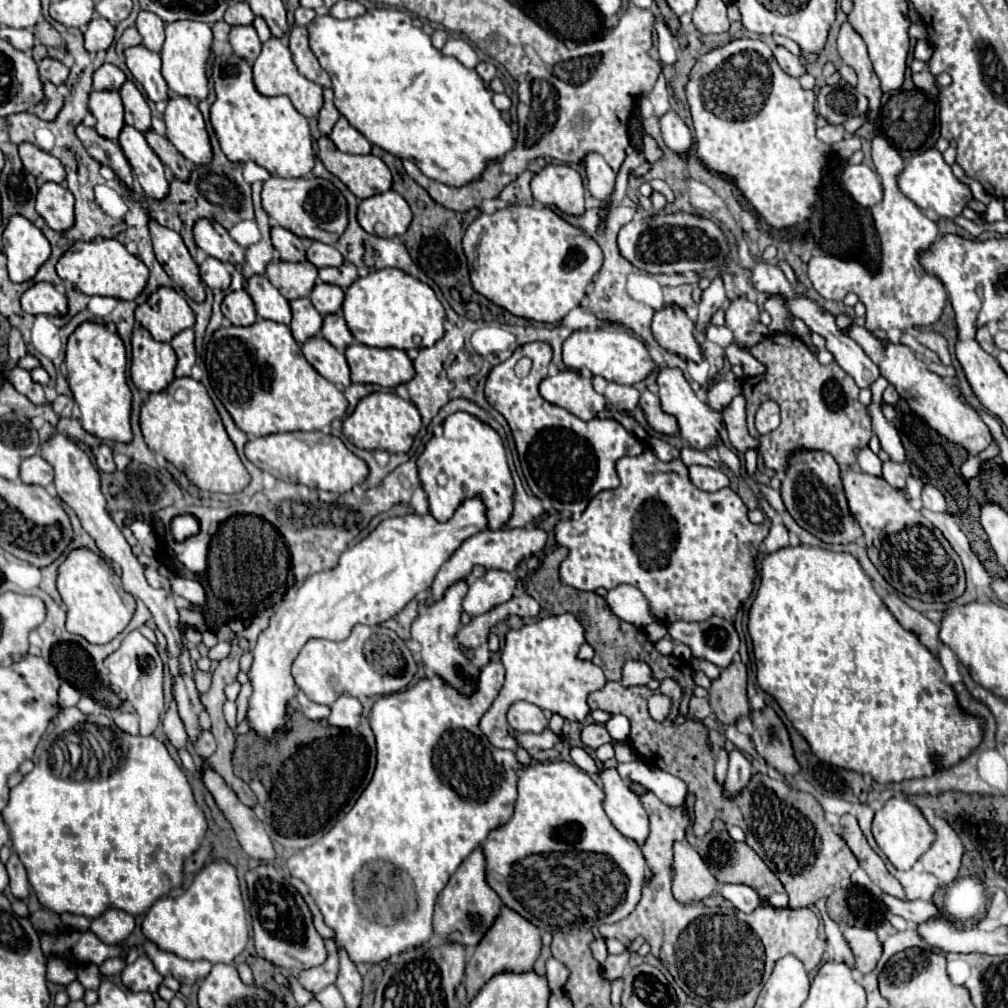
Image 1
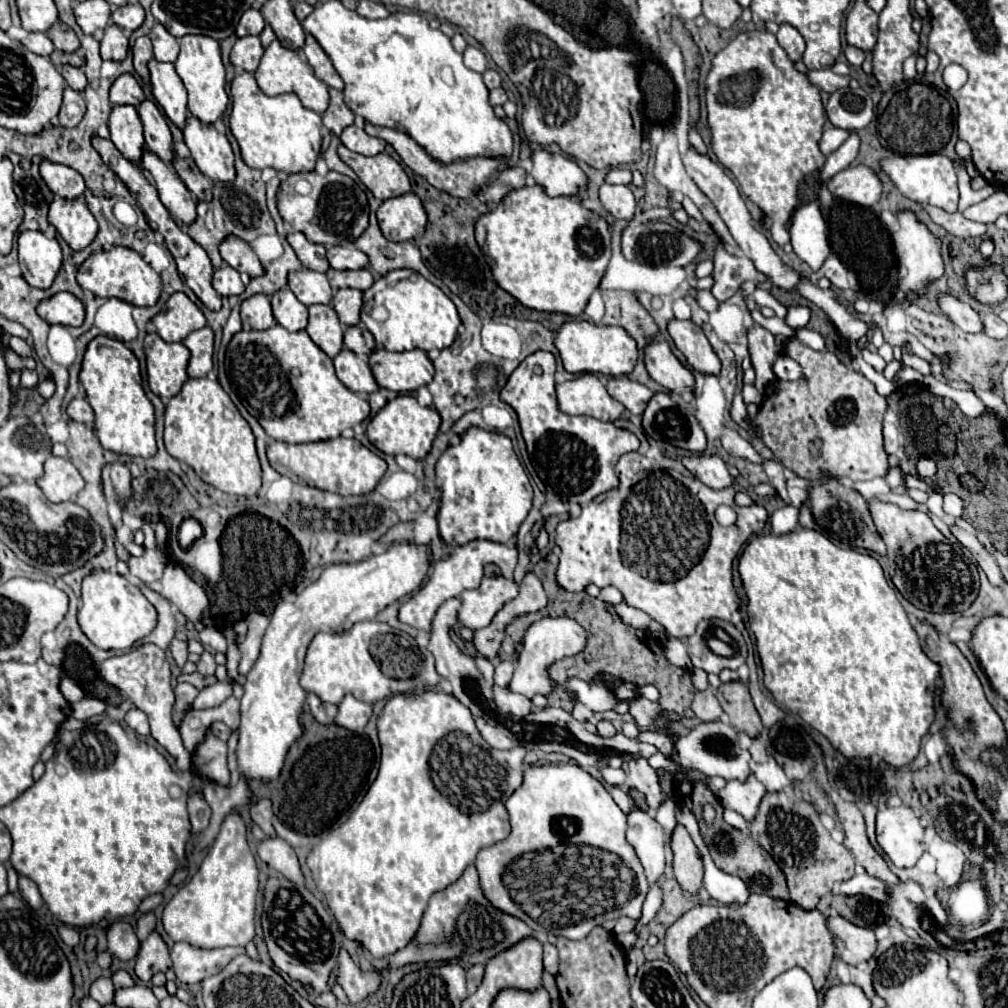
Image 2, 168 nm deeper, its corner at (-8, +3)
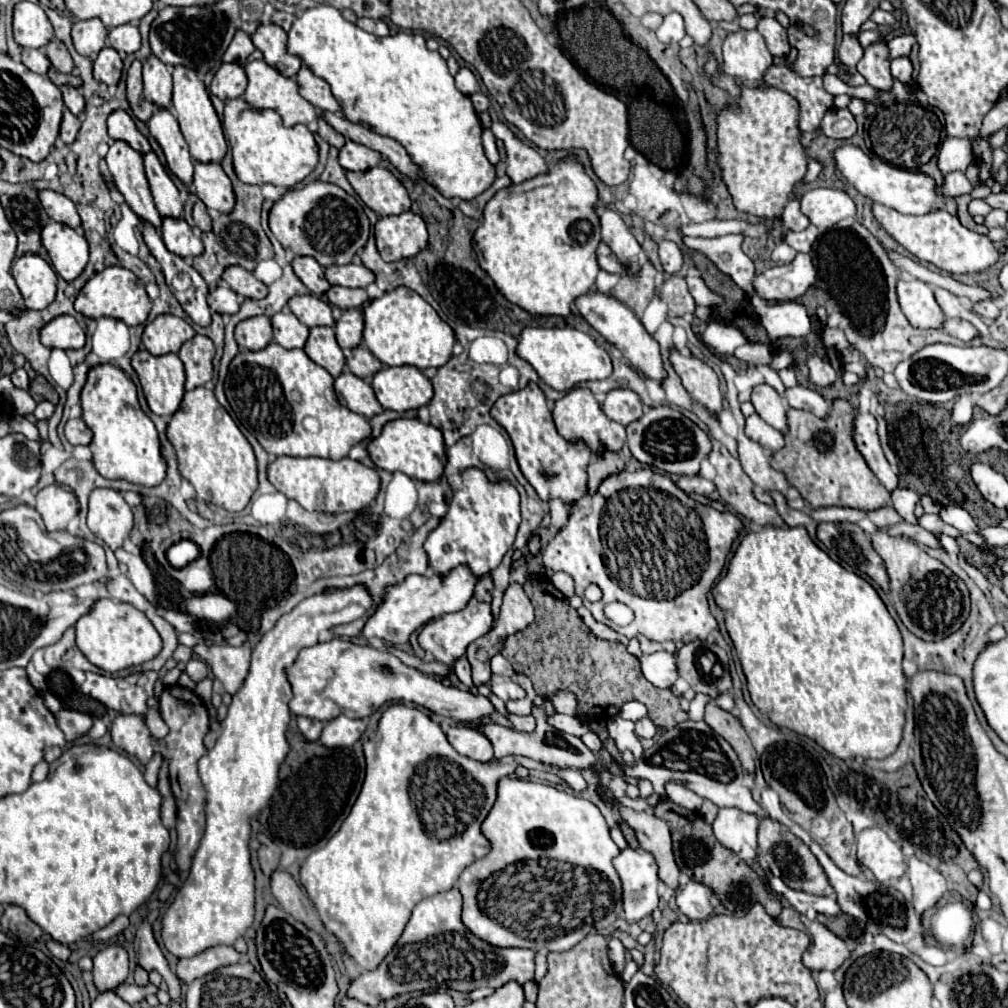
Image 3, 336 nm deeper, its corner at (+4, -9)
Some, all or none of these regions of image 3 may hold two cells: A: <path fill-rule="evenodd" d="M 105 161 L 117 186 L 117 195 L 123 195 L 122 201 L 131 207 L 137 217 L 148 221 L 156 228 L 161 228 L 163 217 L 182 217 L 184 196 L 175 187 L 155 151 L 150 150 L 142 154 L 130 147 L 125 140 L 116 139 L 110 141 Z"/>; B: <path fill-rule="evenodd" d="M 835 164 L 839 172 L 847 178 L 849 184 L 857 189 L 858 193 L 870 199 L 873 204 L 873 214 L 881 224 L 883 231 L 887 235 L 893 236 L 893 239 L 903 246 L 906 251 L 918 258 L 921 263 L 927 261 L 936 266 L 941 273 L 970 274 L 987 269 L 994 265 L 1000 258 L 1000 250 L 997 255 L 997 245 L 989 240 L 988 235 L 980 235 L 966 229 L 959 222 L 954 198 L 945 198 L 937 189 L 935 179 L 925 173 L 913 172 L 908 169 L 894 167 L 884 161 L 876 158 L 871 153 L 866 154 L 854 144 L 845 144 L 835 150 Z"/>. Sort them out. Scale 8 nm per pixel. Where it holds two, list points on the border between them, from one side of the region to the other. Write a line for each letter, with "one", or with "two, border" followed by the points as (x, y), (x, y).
A: two, border (142, 154), (144, 175), (154, 205), (161, 218)
B: two, border (874, 203), (879, 202), (901, 213), (922, 215), (942, 209), (955, 215)

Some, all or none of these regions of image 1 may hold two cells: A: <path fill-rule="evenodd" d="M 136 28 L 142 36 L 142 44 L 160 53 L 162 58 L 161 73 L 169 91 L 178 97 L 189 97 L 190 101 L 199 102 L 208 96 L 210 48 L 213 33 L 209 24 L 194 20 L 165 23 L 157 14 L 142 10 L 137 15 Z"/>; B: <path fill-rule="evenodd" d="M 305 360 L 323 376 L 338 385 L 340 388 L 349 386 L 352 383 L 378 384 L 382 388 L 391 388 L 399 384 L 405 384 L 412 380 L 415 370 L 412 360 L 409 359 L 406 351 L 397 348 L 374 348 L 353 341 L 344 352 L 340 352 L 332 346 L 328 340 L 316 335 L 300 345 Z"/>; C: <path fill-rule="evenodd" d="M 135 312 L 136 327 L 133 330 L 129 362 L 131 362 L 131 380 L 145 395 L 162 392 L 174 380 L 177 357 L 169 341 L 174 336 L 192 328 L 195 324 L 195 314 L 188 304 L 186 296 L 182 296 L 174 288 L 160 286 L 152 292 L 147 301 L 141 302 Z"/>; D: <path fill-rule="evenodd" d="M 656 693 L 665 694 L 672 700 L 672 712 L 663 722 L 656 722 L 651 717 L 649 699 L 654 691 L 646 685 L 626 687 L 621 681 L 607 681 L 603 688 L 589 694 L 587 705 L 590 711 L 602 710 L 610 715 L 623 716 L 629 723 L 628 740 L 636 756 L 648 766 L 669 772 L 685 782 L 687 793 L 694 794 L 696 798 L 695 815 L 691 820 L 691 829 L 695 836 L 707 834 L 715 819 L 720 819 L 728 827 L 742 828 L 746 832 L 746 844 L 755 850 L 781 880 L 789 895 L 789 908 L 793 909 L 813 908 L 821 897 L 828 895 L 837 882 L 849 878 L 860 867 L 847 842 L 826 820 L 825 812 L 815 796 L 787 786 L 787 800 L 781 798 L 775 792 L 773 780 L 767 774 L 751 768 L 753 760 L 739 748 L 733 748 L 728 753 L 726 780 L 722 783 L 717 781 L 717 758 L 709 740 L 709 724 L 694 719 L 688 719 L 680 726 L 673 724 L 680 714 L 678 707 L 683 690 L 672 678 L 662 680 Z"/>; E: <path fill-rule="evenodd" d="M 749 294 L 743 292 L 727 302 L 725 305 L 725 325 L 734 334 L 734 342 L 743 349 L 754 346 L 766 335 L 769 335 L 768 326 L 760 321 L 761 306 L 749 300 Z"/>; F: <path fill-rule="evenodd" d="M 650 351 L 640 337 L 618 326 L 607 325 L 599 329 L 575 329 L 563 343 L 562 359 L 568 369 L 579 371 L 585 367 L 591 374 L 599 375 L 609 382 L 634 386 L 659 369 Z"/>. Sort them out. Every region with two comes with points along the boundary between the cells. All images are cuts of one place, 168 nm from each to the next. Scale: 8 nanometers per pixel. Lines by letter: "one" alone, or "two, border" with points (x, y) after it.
A: two, border (165, 23), (163, 30), (165, 37), (162, 41), (160, 52)
B: two, border (344, 352), (343, 355), (348, 366), (349, 379), (352, 382)
C: two, border (137, 324), (142, 325), (155, 339), (167, 343)
D: two, border (753, 769), (748, 781), (734, 795), (727, 795), (725, 793), (723, 782)
E: one
F: one

